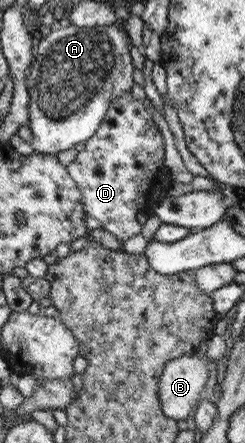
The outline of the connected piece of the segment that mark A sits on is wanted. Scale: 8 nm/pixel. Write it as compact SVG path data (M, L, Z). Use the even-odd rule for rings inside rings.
M63 23L39 32L37 35L36 55L32 58L28 75L26 75L27 126L32 133L29 145L34 154L52 156L57 152L72 148L78 142L88 140L100 126L110 99L130 90L133 84L132 70L134 67L130 62L128 46L132 46L132 43L128 34L120 30L116 24L88 28Z

